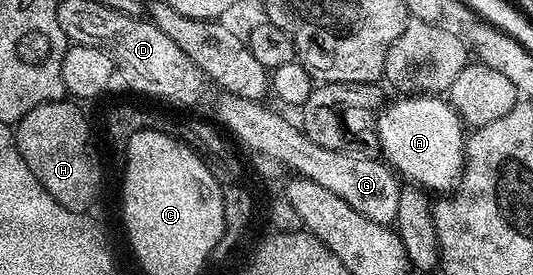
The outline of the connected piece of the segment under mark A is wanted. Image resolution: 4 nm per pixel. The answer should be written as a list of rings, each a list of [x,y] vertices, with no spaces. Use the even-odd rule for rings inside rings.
[[[402,97],[379,116],[378,142],[381,154],[386,154],[385,162],[399,176],[404,175],[423,189],[440,191],[459,182],[464,162],[464,127],[445,98]]]

